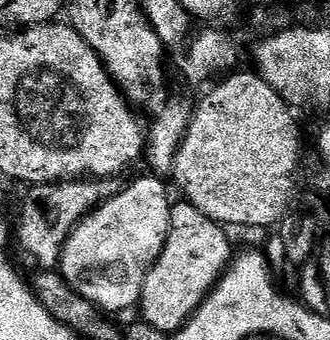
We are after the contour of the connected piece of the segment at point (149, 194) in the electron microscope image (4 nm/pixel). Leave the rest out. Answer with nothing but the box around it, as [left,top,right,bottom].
[57,177,173,312]

